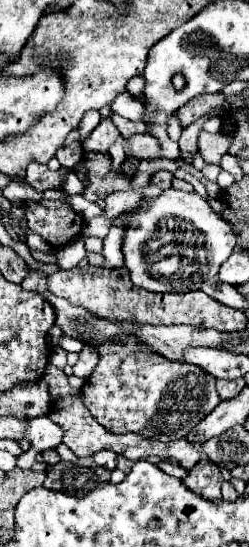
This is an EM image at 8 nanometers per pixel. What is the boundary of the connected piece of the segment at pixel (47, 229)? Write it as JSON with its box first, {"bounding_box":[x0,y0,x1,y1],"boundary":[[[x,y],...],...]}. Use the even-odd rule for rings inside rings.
{"bounding_box":[25,202,83,248],"boundary":[[[35,202],[35,208],[25,210],[27,226],[43,236],[53,248],[69,244],[81,234],[83,218],[63,202]]]}

